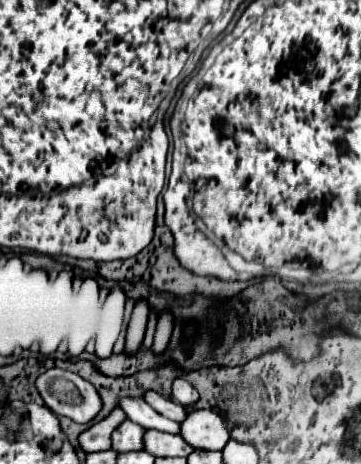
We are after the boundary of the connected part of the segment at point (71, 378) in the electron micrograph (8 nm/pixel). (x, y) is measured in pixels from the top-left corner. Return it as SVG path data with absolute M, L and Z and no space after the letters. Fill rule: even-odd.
M50 368L38 376L36 388L46 406L74 422L90 422L102 408L96 388L74 372Z

